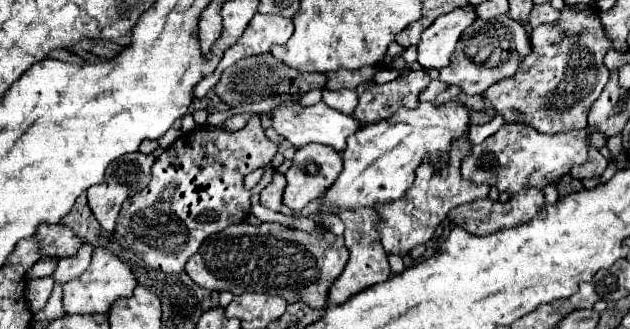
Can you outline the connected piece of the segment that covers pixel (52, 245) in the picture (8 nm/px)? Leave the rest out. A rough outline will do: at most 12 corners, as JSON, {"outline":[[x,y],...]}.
{"outline":[[63,224],[39,226],[45,256],[71,256],[81,238]]}

